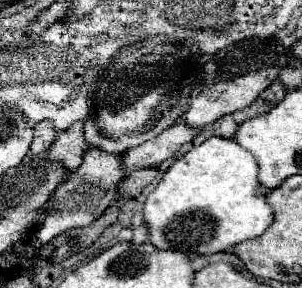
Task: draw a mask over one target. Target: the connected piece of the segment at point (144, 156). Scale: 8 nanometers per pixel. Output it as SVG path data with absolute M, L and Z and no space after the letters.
M178 121L176 125L162 131L158 137L126 151L122 155L124 173L132 173L132 171L138 171L138 169L144 169L144 167L154 167L154 165L174 157L178 153L178 149L184 143L190 143L196 135L198 135L196 127L190 127L188 123Z

